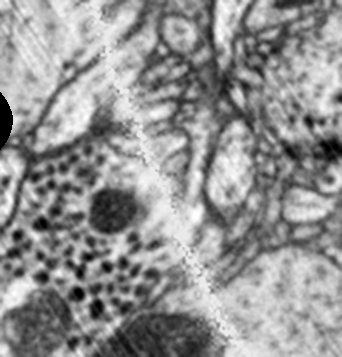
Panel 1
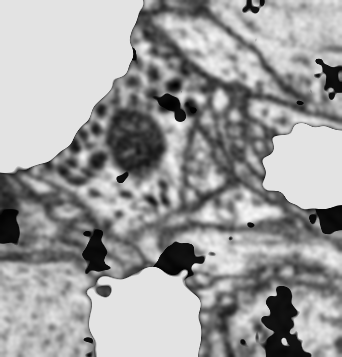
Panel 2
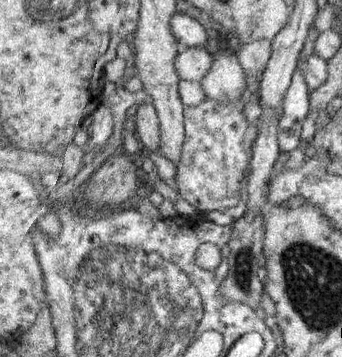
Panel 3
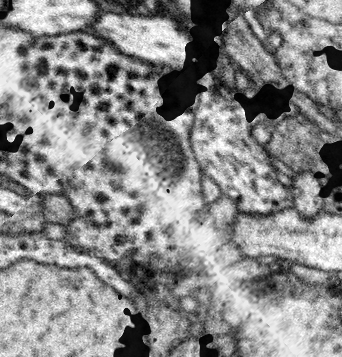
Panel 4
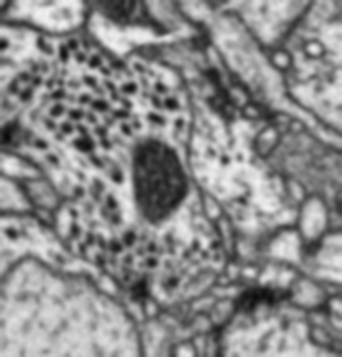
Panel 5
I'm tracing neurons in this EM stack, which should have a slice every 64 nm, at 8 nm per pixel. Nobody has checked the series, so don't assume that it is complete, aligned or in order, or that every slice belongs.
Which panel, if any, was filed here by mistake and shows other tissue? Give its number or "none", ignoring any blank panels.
3

